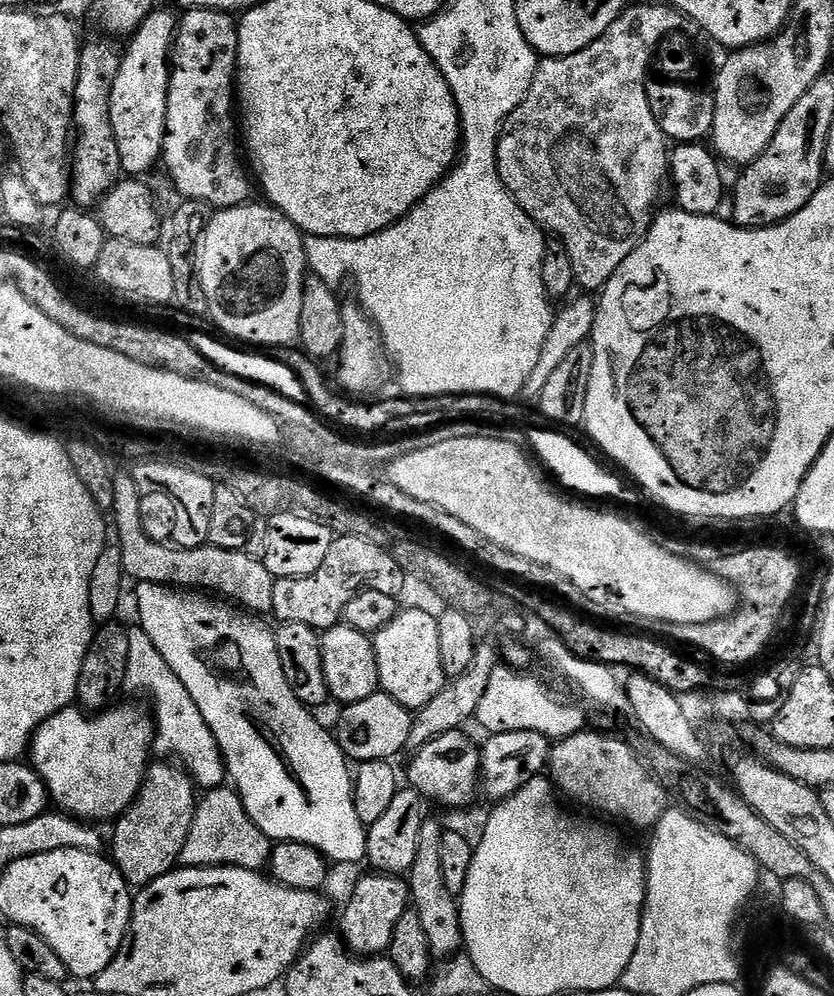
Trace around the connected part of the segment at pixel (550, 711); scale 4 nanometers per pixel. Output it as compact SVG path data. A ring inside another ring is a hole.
M497 666L486 686L486 695L478 702L475 723L485 728L485 733L497 732L533 732L547 736L549 741L559 742L575 732L585 731L584 712L580 708L571 708L560 700L555 700L544 689L544 684L523 671L507 666Z

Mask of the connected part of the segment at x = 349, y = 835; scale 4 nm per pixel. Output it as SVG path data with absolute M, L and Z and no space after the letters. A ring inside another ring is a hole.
M137 583L136 588L136 608L140 611L139 627L144 629L144 633L154 642L158 654L166 658L170 670L178 674L182 686L190 690L190 698L194 698L194 706L202 710L202 718L206 718L206 726L214 734L218 742L220 752L224 756L224 767L231 783L237 792L240 793L246 814L274 842L283 842L293 840L302 842L306 846L314 846L324 855L324 859L336 864L356 864L365 859L368 854L368 828L358 818L358 811L355 810L355 794L353 792L354 772L350 767L350 761L344 752L340 749L340 741L335 735L332 736L315 720L313 709L305 708L304 704L290 690L290 682L286 682L286 674L282 670L282 662L278 658L278 646L276 645L276 633L270 627L263 624L261 617L256 614L249 614L231 603L225 602L220 598L213 598L208 594L197 594L192 590L177 590L167 584L142 584Z

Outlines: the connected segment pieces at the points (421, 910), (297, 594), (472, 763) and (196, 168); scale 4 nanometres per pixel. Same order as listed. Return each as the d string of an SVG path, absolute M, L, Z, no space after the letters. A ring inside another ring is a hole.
M426 818L422 822L422 830L418 830L418 854L414 854L414 866L410 866L406 873L411 907L426 929L426 939L430 941L430 950L437 961L447 961L464 948L460 906L457 897L446 890L446 878L442 875L442 838L445 831L445 825L440 825L432 818Z
M336 536L330 546L330 554L326 554L326 562L314 570L314 574L306 574L298 578L279 578L274 586L274 606L271 615L277 616L280 624L290 622L302 622L302 626L310 626L317 632L323 634L335 624L341 623L344 619L344 611L350 598L358 598L362 590L379 590L381 594L390 594L399 597L400 591L404 588L406 574L398 566L395 555L391 551L387 552L384 544L376 544L372 540L367 540L361 536Z
M464 730L447 732L434 742L426 742L418 751L411 753L408 764L407 783L425 801L437 800L448 808L464 808L476 800L476 792L481 791L480 748Z
M189 8L187 9L187 11L183 13L183 15L184 17L182 17L181 20L179 17L178 27L175 29L174 39L171 41L171 44L170 44L170 71L168 74L168 101L166 102L166 134L164 135L164 150L162 153L162 164L163 164L163 167L165 166L168 167L168 176L170 179L172 179L173 186L176 187L177 190L181 192L179 195L183 197L183 199L200 200L204 204L207 204L216 210L219 210L222 208L237 208L239 204L249 203L251 196L248 196L248 195L250 195L252 192L251 186L248 185L248 176L250 180L249 169L246 167L246 164L245 164L246 169L244 169L244 164L242 161L240 161L240 152L242 156L241 145L240 145L240 148L238 145L236 145L236 136L238 140L238 120L237 120L237 117L234 115L234 89L236 86L236 59L238 58L238 24L237 24L237 21L233 19L231 15L229 15L229 13L219 12L218 10L210 10L209 8Z

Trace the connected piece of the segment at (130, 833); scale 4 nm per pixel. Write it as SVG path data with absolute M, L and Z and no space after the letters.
M156 763L149 767L135 804L115 821L114 827L116 829L112 832L112 840L110 836L111 859L118 871L124 875L124 881L136 890L145 888L150 882L162 878L166 873L177 867L182 850L186 846L186 838L190 838L192 833L192 823L198 803L198 785L179 763Z

